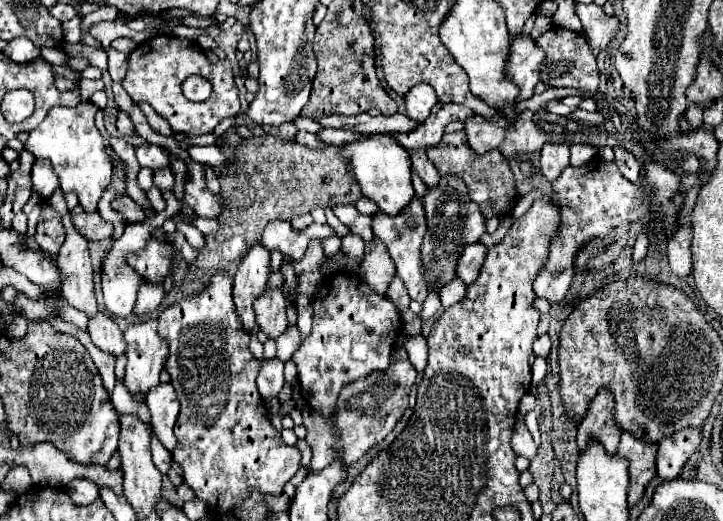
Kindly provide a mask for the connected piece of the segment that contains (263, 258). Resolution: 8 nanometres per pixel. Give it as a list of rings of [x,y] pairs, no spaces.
[[[256,244],[240,262],[238,272],[234,276],[232,292],[236,314],[242,320],[242,330],[248,334],[252,334],[256,326],[252,302],[262,294],[268,276],[270,276],[270,252],[262,244]]]

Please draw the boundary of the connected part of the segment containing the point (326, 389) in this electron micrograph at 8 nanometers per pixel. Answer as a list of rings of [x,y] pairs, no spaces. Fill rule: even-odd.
[[[338,274],[332,281],[332,296],[328,296],[328,294],[326,294],[326,296],[320,296],[320,292],[316,294],[316,304],[318,304],[318,308],[314,308],[314,326],[312,326],[312,332],[310,332],[310,336],[300,344],[298,352],[292,354],[292,362],[296,364],[296,370],[298,370],[298,382],[300,382],[300,392],[302,392],[304,400],[308,402],[308,406],[310,406],[312,410],[320,412],[322,418],[330,420],[330,418],[336,414],[336,400],[338,400],[338,394],[340,394],[340,390],[342,390],[344,386],[348,386],[348,384],[352,384],[352,382],[356,382],[356,380],[360,380],[360,378],[366,378],[366,376],[372,374],[372,372],[384,372],[384,370],[388,368],[388,364],[390,364],[390,352],[392,352],[392,348],[394,348],[394,344],[396,344],[396,338],[398,338],[398,334],[400,334],[402,322],[400,322],[400,314],[398,314],[396,306],[394,306],[387,296],[381,296],[375,293],[365,282],[359,282],[358,285],[358,281],[355,278],[345,274]]]

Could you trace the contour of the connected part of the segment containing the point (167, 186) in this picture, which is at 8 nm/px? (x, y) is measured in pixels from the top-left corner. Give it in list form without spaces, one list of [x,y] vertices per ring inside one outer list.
[[[161,168],[154,171],[154,186],[160,190],[171,190],[174,186],[174,174],[170,168]]]

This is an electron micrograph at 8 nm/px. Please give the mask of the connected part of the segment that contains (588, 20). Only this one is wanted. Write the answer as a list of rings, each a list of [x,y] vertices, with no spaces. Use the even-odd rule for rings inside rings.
[[[574,4],[574,10],[586,30],[586,36],[590,38],[590,46],[596,50],[604,50],[610,40],[618,32],[618,20],[614,16],[604,16],[602,8],[592,4]]]

